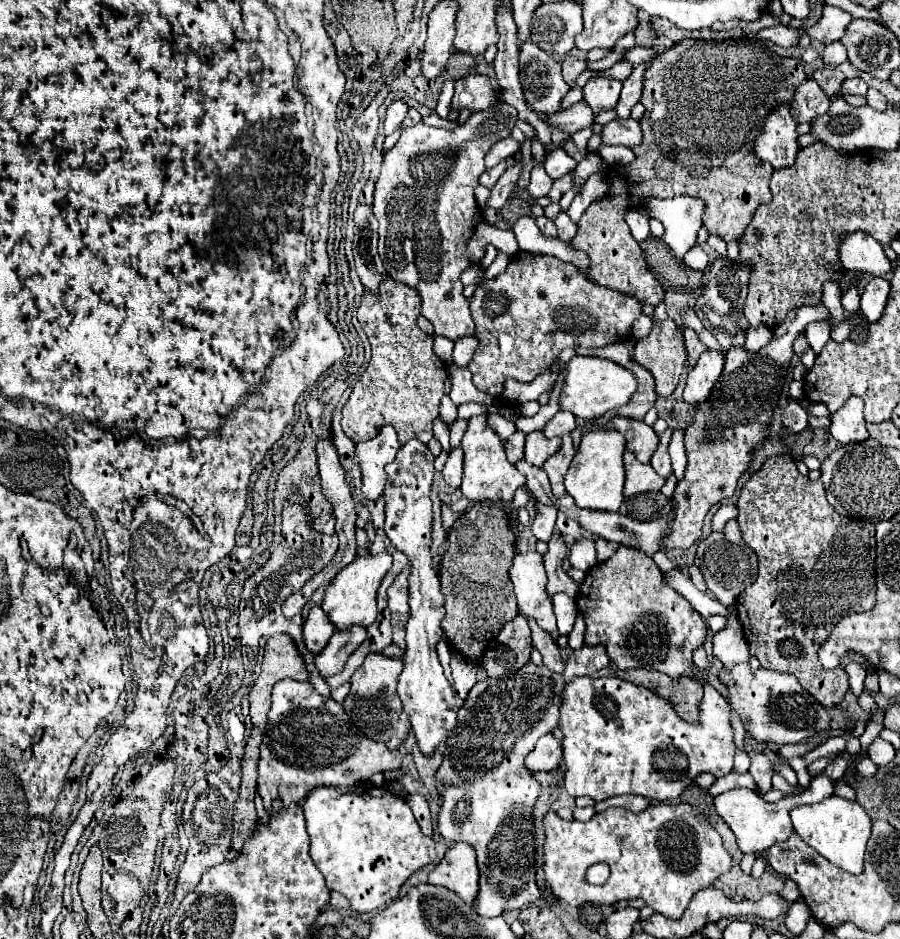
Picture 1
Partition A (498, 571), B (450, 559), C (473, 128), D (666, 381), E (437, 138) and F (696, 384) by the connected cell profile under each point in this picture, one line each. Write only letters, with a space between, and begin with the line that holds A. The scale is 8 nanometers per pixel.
A B
C E
D
F

